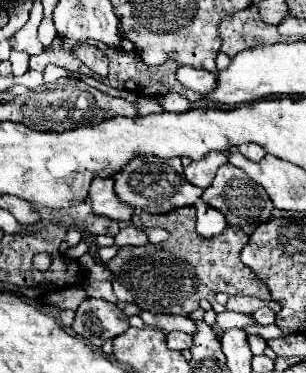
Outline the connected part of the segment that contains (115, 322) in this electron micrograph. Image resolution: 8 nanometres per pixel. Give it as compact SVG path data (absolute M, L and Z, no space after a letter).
M86 299L78 307L74 323L70 327L90 345L102 347L104 341L124 333L130 325L128 317L114 303L106 303L102 299Z

